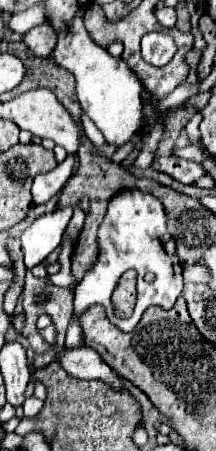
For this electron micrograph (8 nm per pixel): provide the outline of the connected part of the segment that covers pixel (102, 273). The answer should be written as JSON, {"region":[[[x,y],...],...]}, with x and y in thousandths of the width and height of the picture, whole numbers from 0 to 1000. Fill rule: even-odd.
{"region":[[[639,417],[556,421],[509,439],[491,479],[454,506],[454,572],[417,590],[417,599],[398,599],[380,625],[343,643],[343,701],[306,741],[315,772],[380,767],[380,727],[361,723],[361,696],[389,692],[435,670],[463,670],[481,678],[500,710],[537,718],[565,736],[620,732],[620,723],[639,718],[676,683],[694,678],[796,683],[806,678],[815,661],[843,652],[843,590],[806,550],[778,545],[787,532],[796,523],[769,514],[769,470],[741,439],[722,439],[694,426],[657,426]],[[602,594],[639,603],[639,665],[630,665],[630,683],[611,701],[583,710],[556,710],[528,701],[509,656],[546,616]],[[685,603],[713,608],[704,625],[676,625],[667,616]]]}

